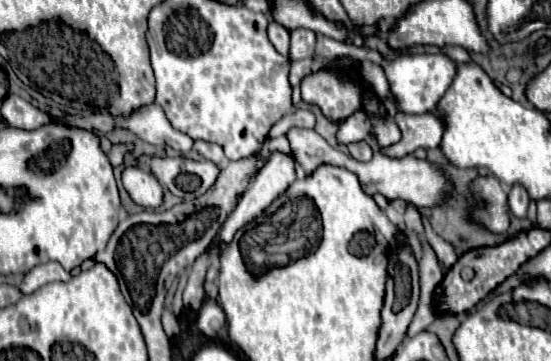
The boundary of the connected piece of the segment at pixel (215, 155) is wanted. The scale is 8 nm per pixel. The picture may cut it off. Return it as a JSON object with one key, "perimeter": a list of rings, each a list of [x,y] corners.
{"perimeter":[[[195,141],[195,151],[199,153],[199,155],[203,155],[205,159],[211,159],[211,161],[215,161],[219,167],[223,167],[225,165],[225,155],[223,155],[223,149],[219,147],[219,145],[215,145],[215,143],[207,143],[207,141]]]}

